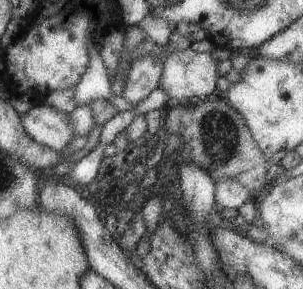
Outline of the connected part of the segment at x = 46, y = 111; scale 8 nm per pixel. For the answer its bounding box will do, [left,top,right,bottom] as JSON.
[21,104,74,150]

